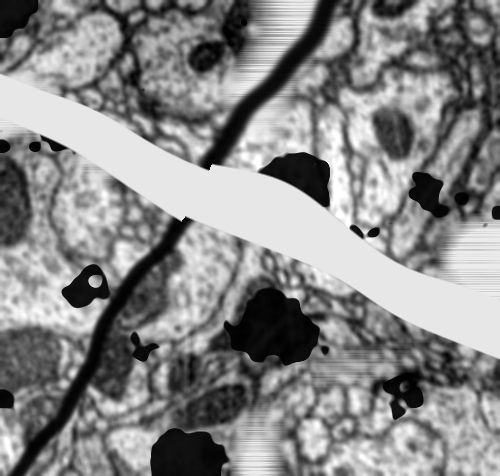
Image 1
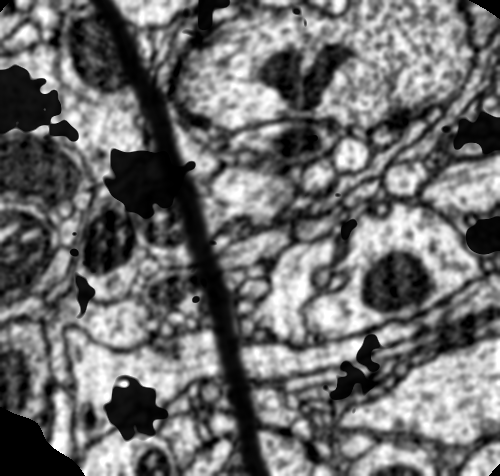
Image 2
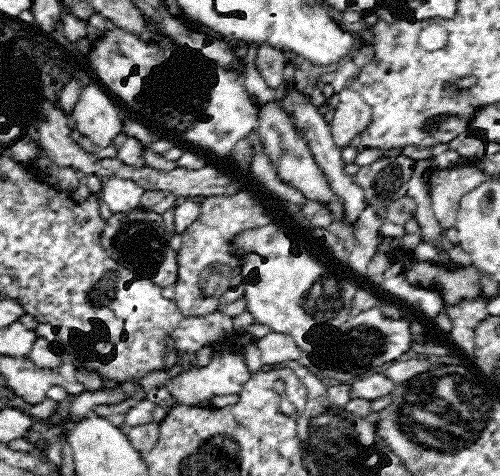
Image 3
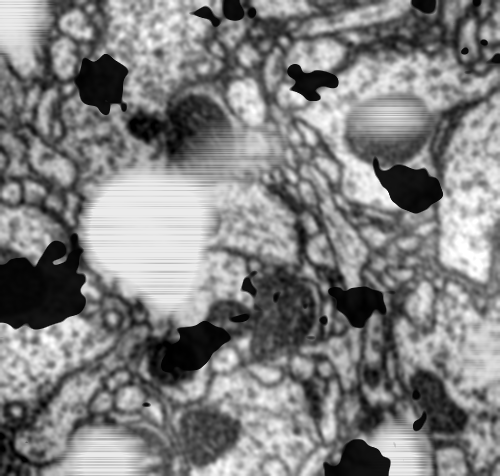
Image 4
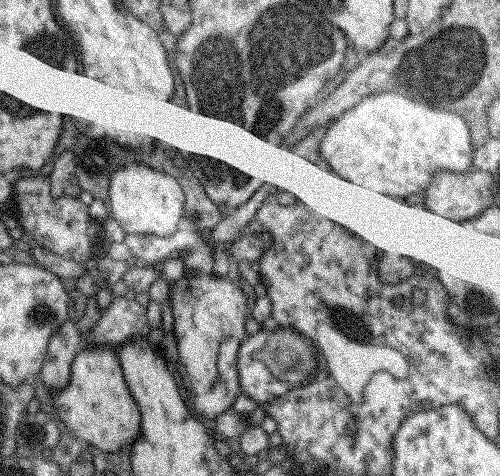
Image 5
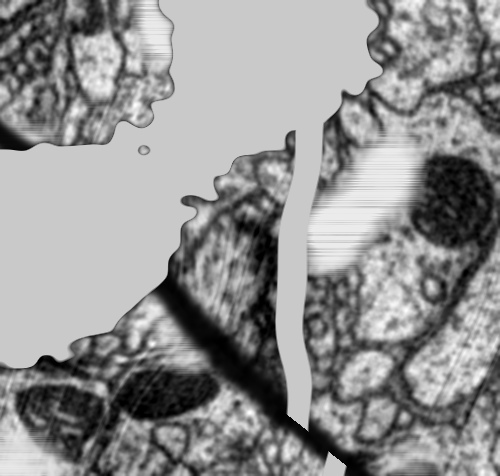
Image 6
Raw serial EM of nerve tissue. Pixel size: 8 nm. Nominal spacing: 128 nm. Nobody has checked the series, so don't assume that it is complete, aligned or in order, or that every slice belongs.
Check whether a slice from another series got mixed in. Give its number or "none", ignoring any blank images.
5

